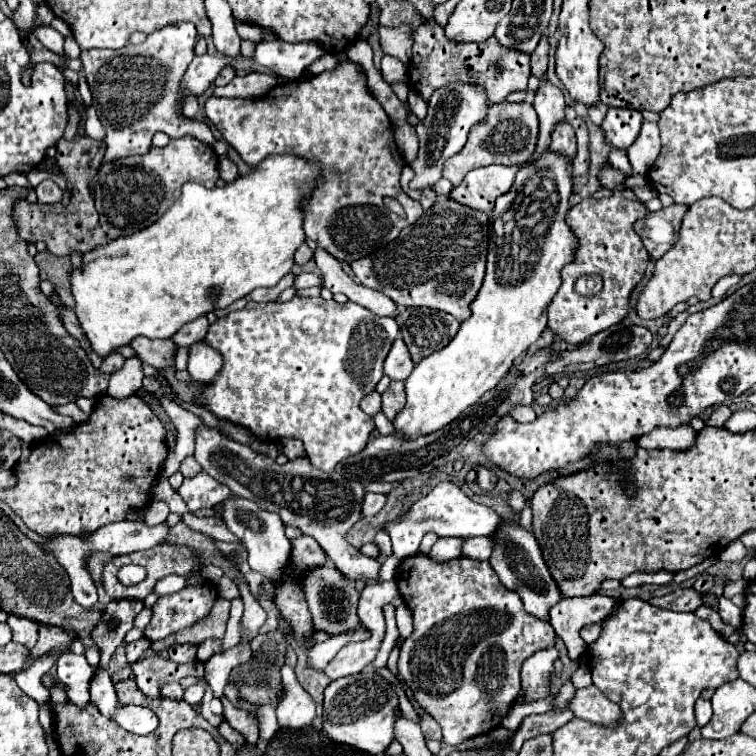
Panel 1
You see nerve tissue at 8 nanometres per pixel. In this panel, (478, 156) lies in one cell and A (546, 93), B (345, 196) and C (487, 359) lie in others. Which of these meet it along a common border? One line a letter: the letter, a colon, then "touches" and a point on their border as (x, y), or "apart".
A: touches (538, 127)
B: apart
C: touches (526, 161)

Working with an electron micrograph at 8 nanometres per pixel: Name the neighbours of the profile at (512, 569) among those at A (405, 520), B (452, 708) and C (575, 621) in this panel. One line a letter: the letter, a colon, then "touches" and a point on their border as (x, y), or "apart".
A: touches (497, 529)
B: touches (516, 593)
C: touches (551, 607)

